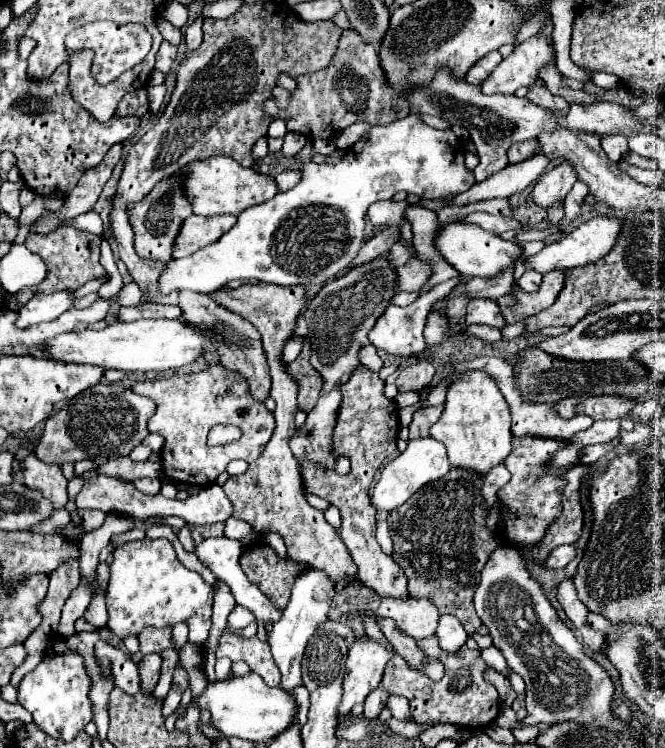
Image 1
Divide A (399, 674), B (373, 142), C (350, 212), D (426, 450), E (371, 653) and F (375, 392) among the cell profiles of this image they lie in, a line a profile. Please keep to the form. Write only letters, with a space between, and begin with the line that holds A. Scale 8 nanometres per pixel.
A
B C
D
E
F

